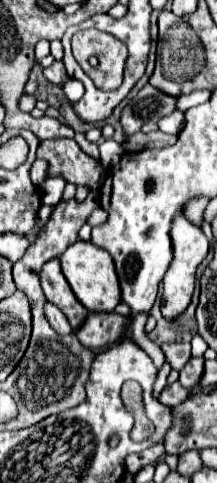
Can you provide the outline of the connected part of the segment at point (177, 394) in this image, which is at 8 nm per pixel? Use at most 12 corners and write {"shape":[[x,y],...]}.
{"shape":[[173,383],[159,395],[163,405],[175,407],[183,403],[189,389]]}

